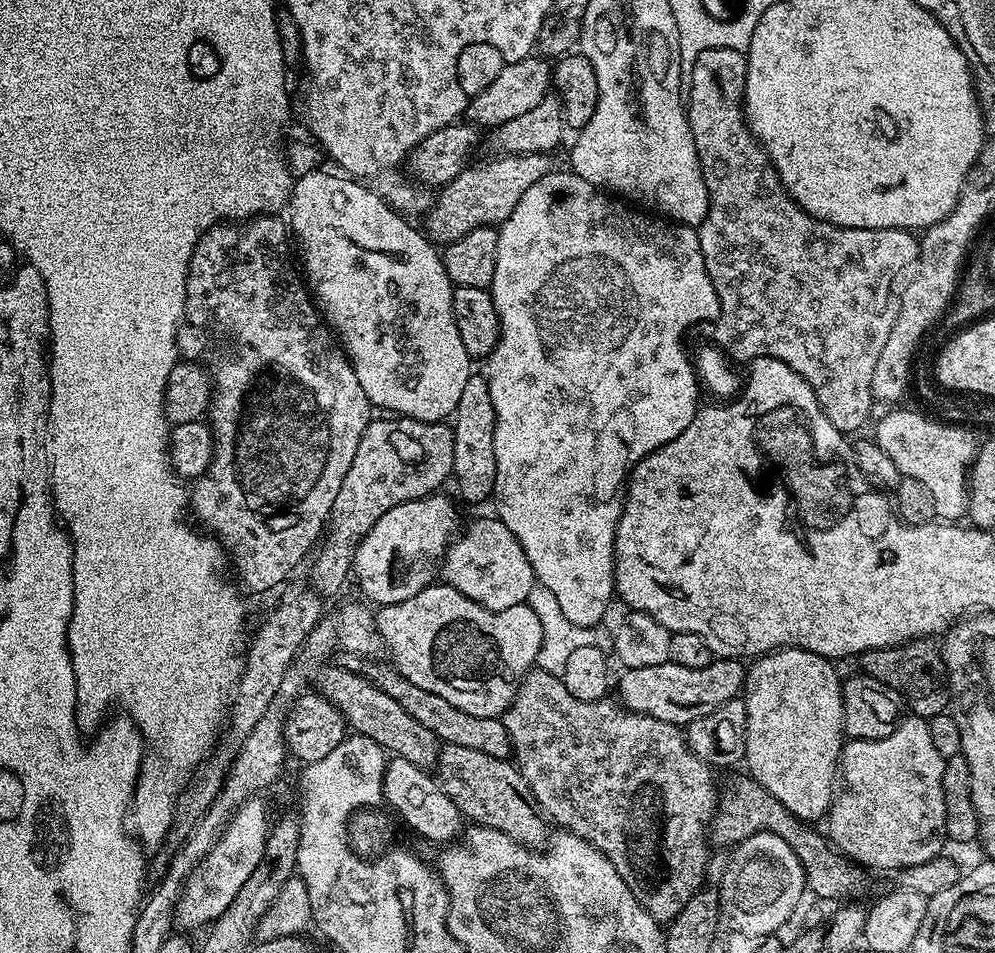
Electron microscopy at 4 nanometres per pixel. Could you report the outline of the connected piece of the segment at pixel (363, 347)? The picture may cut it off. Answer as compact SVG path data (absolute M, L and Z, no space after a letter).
M305 172L295 177L292 185L292 220L290 219L290 232L298 245L298 256L304 259L302 272L306 283L314 293L318 311L326 321L329 329L334 333L344 355L352 363L354 374L358 374L358 382L362 382L362 390L366 390L366 398L377 409L389 408L399 413L401 417L424 421L447 421L458 406L458 398L462 398L462 390L466 382L474 374L473 361L466 354L466 346L462 346L462 338L458 335L458 325L454 323L454 310L452 309L453 282L444 272L441 253L434 247L431 239L423 231L420 232L412 224L407 224L405 217L395 212L381 198L375 190L371 190L367 183L347 175L335 176L332 172Z

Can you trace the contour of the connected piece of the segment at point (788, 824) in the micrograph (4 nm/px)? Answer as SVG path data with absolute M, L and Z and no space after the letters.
M742 772L731 780L719 797L716 814L708 831L709 841L713 847L730 848L747 837L760 834L763 828L778 836L783 847L798 854L798 862L802 862L804 871L804 882L811 895L813 892L824 900L863 901L863 896L868 892L869 873L838 851L827 835L821 829L820 832L816 829L819 827L792 815L756 779L749 773Z

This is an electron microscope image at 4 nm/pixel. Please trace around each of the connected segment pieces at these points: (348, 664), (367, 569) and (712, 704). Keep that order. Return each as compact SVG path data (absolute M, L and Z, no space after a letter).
M347 652L340 655L342 656L338 660L339 667L358 672L374 682L380 690L389 694L390 698L401 703L406 714L413 715L422 726L434 733L436 739L441 743L469 747L499 760L511 757L511 744L508 732L499 717L494 719L478 718L476 715L458 710L456 706L451 706L446 699L439 697L438 694L430 694L428 690L424 690L420 686L414 686L412 682L401 676L395 670L395 667L389 663L385 662L385 664L382 664L380 660L370 661L367 657L357 657Z
M442 495L391 507L361 539L351 571L365 601L373 600L376 606L406 602L437 579L438 563L461 527L457 501Z
M716 658L701 668L678 666L671 662L658 666L624 668L620 676L619 703L631 712L646 714L662 722L687 726L698 718L729 704L744 691L746 668L736 658Z

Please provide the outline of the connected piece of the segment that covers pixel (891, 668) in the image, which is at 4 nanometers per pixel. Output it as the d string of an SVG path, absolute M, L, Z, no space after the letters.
M921 638L909 640L899 648L879 648L861 652L860 671L870 678L878 678L878 682L886 682L890 690L898 690L911 715L925 718L945 715L950 708L948 669L944 667L941 649L932 644L935 643L931 639Z

